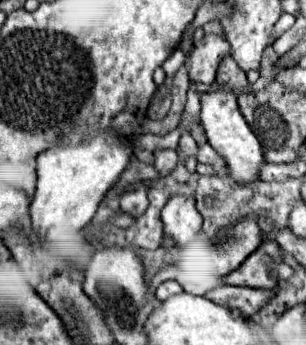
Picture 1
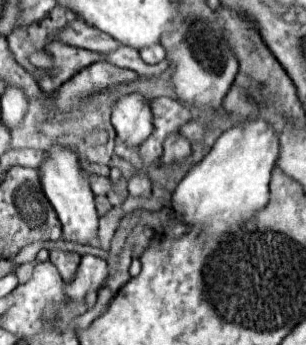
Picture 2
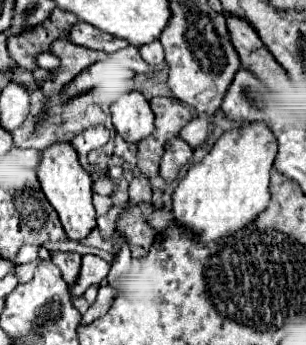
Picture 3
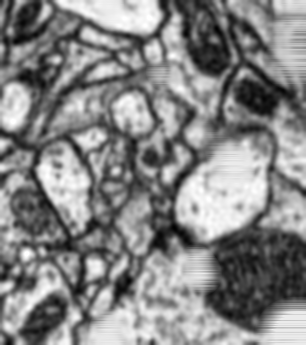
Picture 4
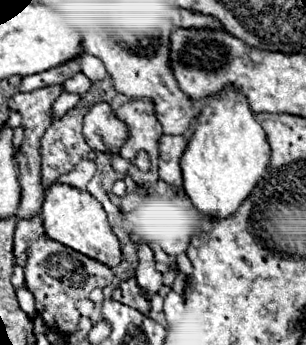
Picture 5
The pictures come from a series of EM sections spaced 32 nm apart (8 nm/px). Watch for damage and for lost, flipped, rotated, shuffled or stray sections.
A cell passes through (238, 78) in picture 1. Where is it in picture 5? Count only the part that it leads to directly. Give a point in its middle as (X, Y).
(128, 291)

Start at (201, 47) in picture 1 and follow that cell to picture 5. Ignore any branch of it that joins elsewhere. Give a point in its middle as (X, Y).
(148, 276)

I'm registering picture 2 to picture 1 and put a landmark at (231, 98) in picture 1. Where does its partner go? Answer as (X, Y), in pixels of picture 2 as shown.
(66, 236)

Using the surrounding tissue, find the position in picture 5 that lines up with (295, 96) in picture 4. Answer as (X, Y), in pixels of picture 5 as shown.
(238, 35)

